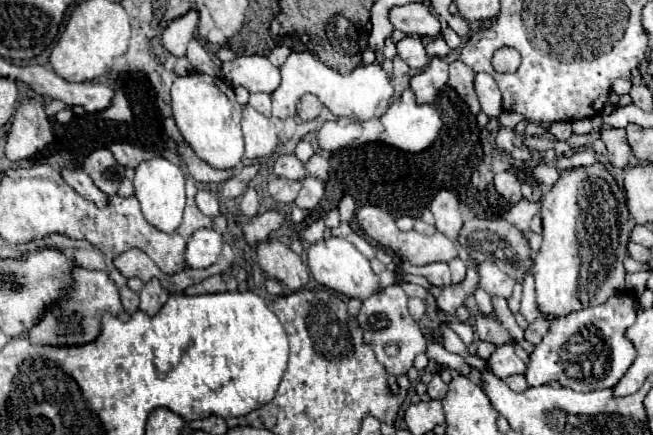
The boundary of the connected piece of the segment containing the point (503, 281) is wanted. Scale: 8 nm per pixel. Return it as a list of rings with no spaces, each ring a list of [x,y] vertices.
[[[493,262],[479,264],[479,274],[481,274],[479,286],[489,296],[501,296],[501,298],[509,298],[511,296],[515,280],[511,280],[507,274],[503,274]]]

